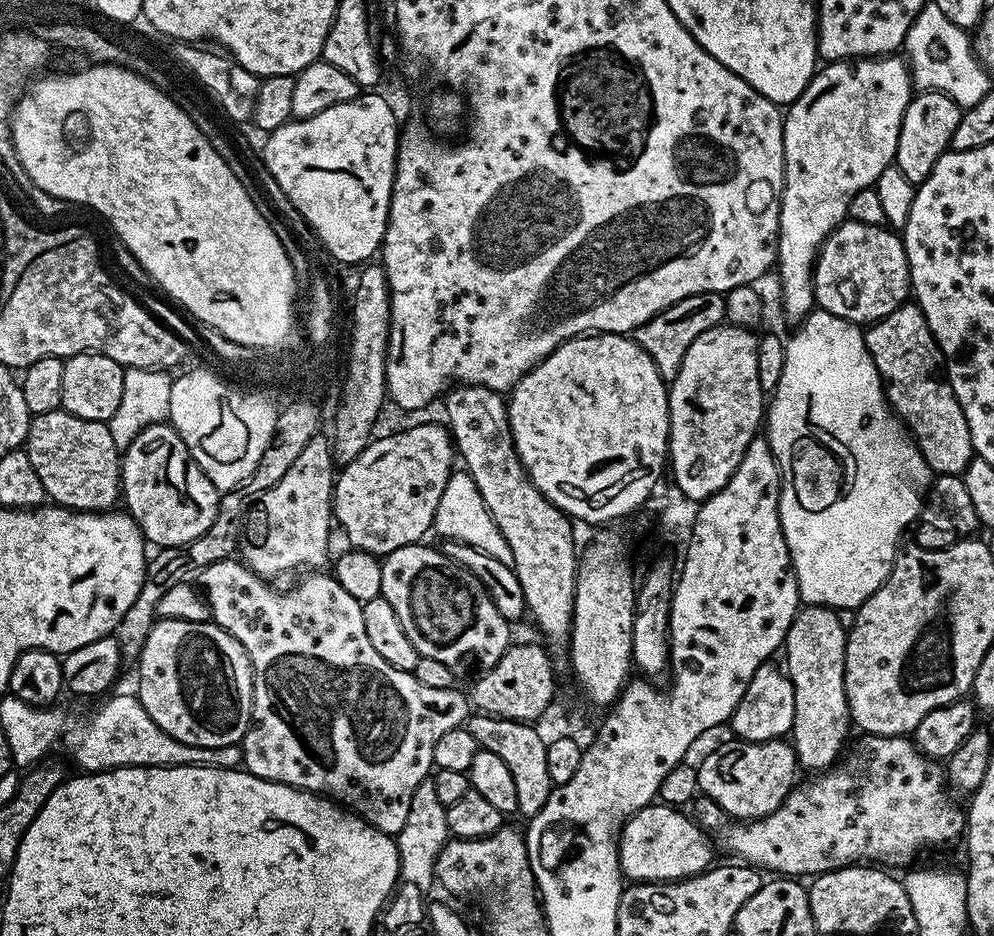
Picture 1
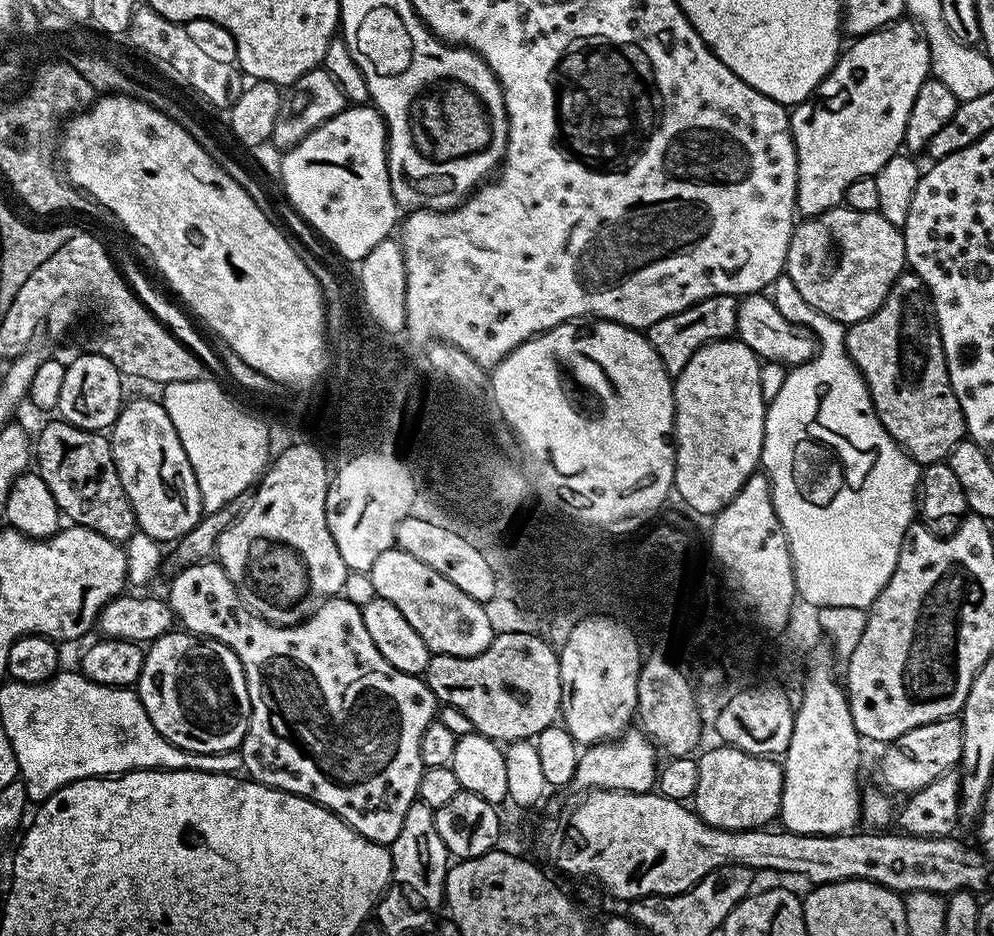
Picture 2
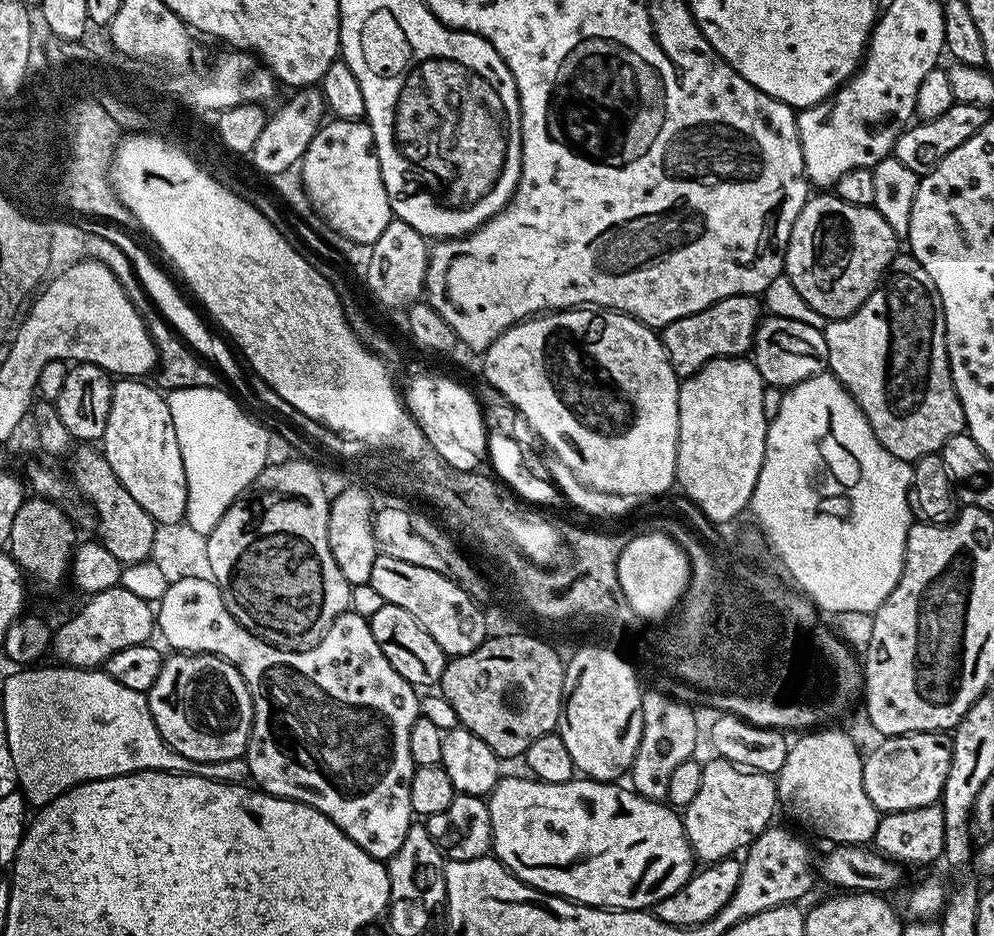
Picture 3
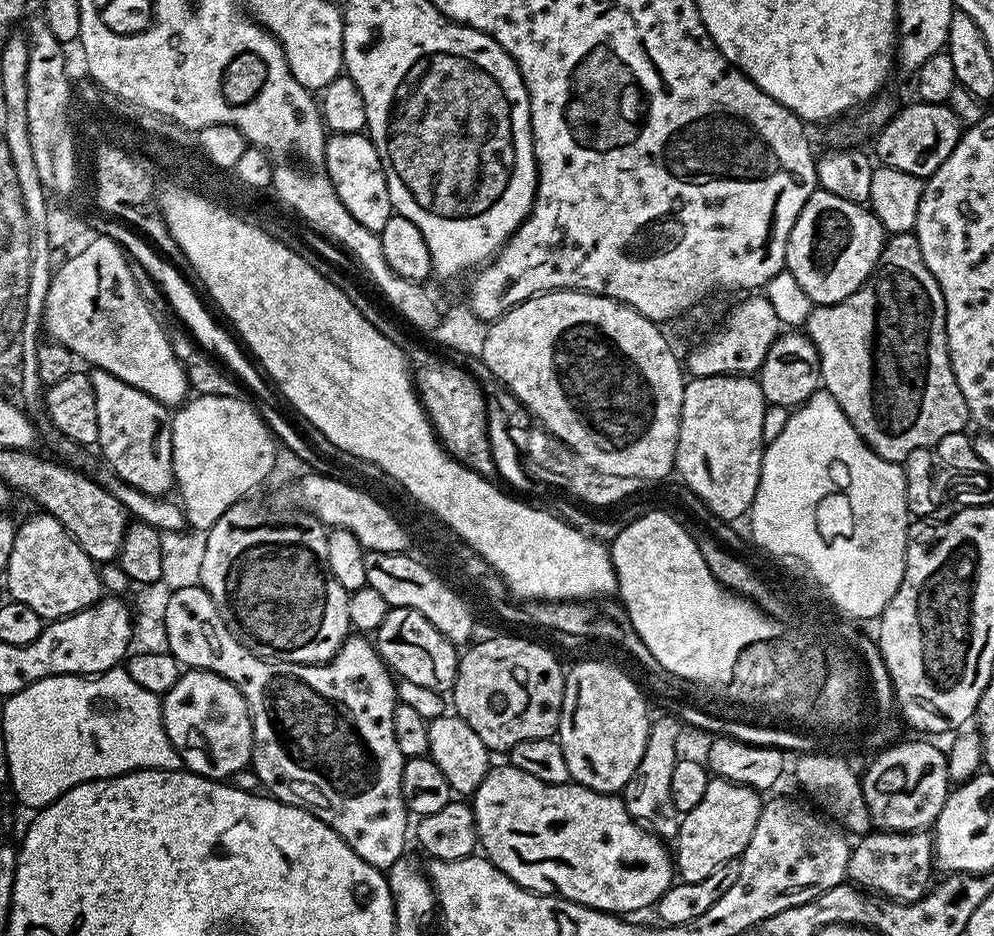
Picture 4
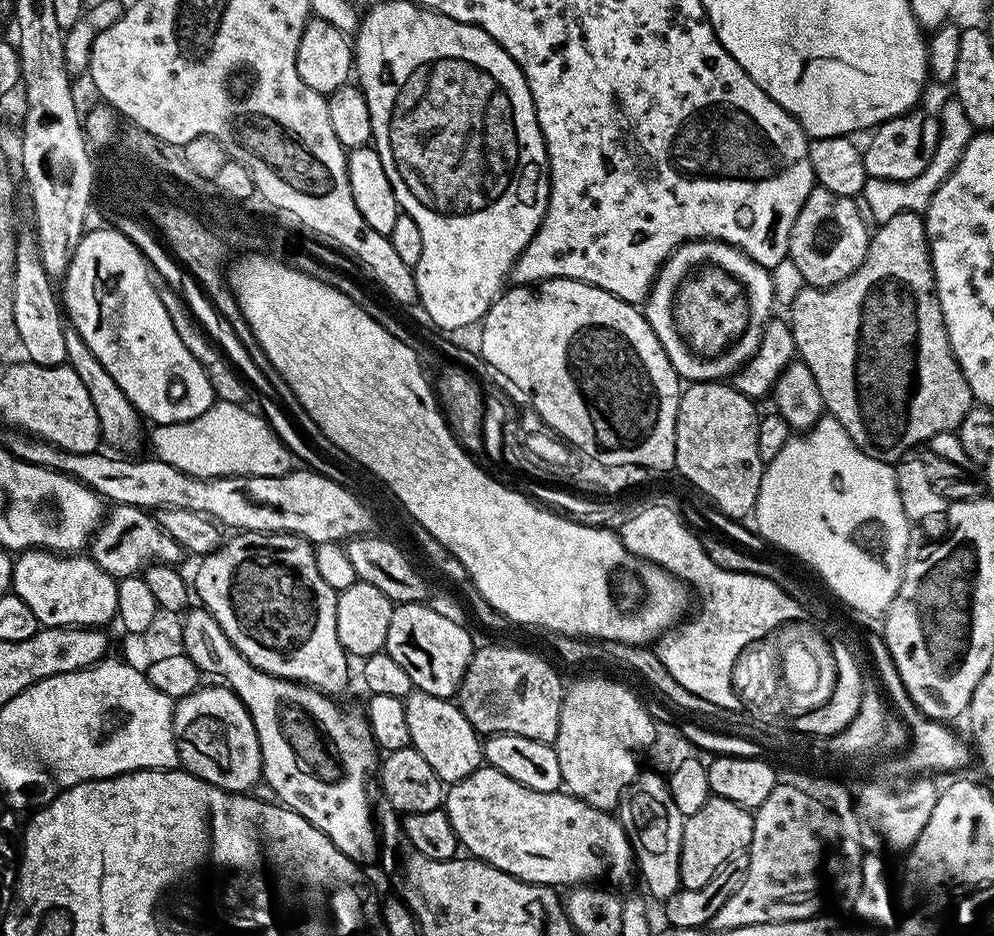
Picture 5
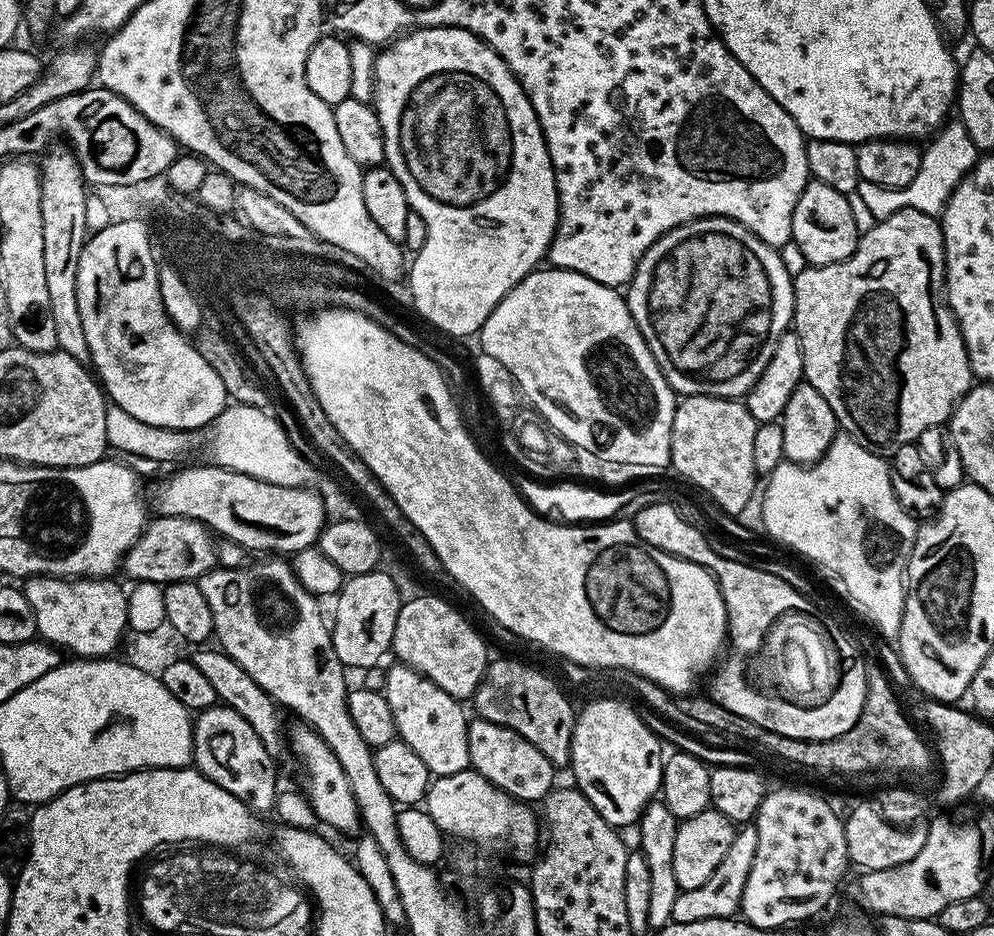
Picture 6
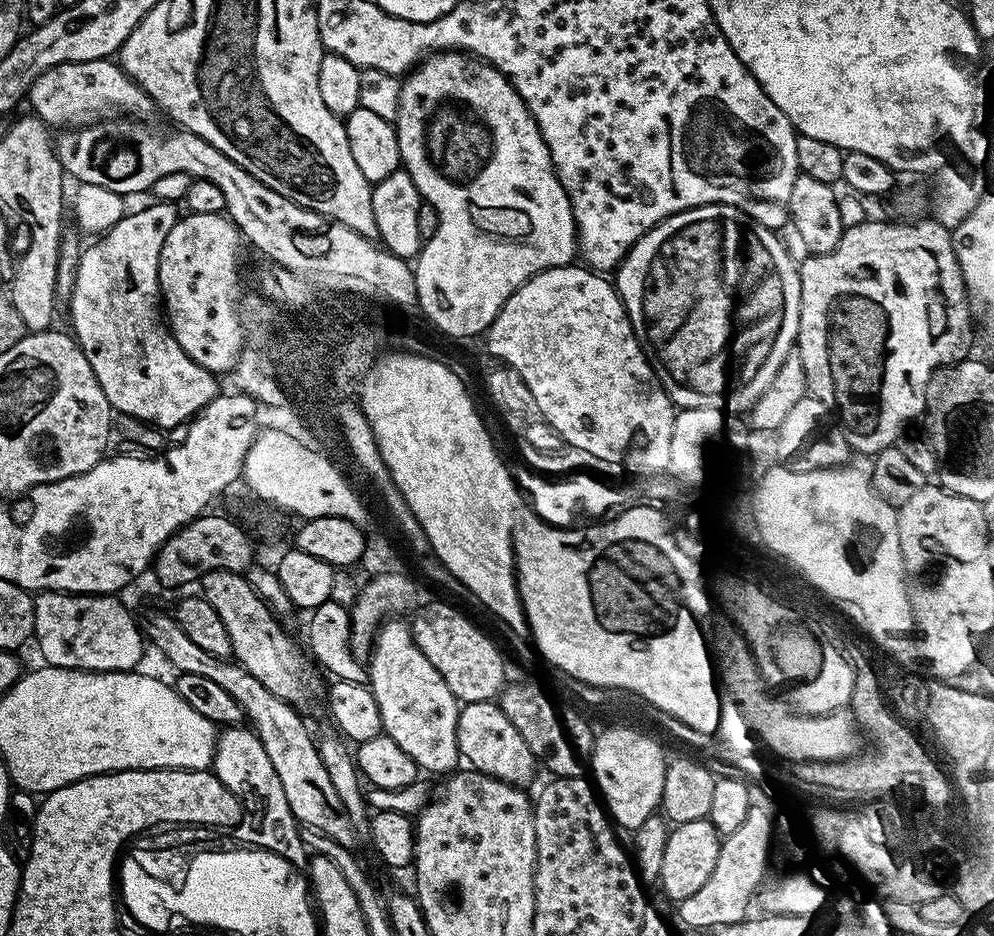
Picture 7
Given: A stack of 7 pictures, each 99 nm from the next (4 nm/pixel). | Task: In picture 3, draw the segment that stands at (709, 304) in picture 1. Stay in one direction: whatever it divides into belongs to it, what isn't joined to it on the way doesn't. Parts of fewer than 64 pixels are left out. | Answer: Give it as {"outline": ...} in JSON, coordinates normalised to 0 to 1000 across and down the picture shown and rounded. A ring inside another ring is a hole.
{"outline":[[[735,316],[726,318],[702,335],[682,340],[663,356],[668,366],[674,391],[681,404],[697,402],[710,387],[727,380],[752,381],[758,375],[761,349],[767,341],[767,325],[760,316]]]}

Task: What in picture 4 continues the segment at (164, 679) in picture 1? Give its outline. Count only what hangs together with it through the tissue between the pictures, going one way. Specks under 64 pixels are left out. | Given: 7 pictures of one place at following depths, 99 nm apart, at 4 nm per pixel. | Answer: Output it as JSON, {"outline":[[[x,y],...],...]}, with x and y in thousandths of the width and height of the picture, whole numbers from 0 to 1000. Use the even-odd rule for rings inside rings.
{"outline":[[[182,717],[179,729],[164,740],[165,779],[188,824],[209,833],[228,834],[246,824],[254,814],[254,764],[240,737],[214,718]]]}

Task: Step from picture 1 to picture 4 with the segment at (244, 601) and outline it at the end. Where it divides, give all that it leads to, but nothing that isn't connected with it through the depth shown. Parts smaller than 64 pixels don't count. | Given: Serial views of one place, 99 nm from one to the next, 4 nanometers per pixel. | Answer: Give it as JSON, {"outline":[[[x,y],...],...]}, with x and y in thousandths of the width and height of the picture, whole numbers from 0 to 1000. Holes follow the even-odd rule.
{"outline":[[[198,623],[187,626],[185,629],[173,630],[171,643],[167,643],[167,682],[169,683],[169,696],[186,715],[219,720],[231,728],[244,741],[245,748],[249,752],[249,761],[254,764],[254,814],[252,821],[253,824],[260,827],[263,839],[277,854],[283,855],[286,859],[299,859],[301,863],[309,863],[324,878],[328,878],[328,882],[337,887],[356,908],[356,912],[360,912],[360,917],[372,921],[372,925],[388,929],[393,923],[400,921],[403,915],[407,913],[406,901],[412,897],[412,869],[406,862],[406,854],[402,847],[404,823],[408,810],[404,806],[404,801],[400,801],[400,793],[396,790],[396,759],[400,751],[399,728],[390,710],[382,704],[382,698],[378,696],[375,685],[369,678],[351,678],[345,690],[336,699],[336,703],[329,705],[326,709],[301,709],[300,707],[284,707],[283,705],[266,705],[255,699],[247,689],[241,687],[241,683],[229,672],[225,661],[221,659],[215,639],[211,639],[209,631],[202,628]]]}

